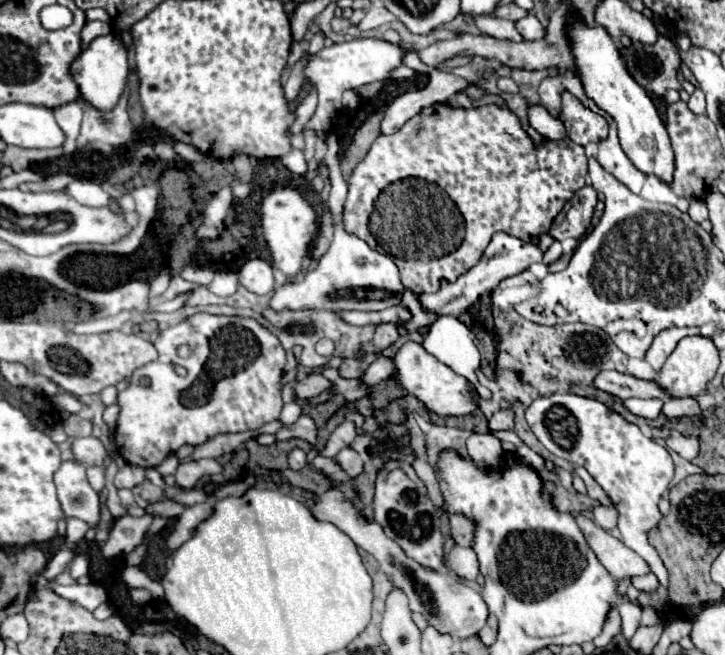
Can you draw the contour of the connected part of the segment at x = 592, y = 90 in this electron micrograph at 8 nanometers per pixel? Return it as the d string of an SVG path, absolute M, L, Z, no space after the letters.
M572 20L568 26L568 34L572 54L576 58L576 68L584 84L584 92L596 102L600 110L608 112L614 118L618 126L620 146L630 158L630 162L640 172L648 176L652 174L658 180L670 184L674 176L674 152L670 146L668 132L650 96L628 74L624 58L620 56L620 46L612 40L612 36L608 36L608 32L604 32L604 28L586 28L582 20Z

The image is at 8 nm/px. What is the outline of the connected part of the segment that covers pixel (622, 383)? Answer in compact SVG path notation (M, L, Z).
M600 372L594 380L594 386L614 394L622 400L626 398L664 398L668 396L664 388L658 386L658 382L650 382L650 380L640 380L634 378L630 374L622 374L622 372Z

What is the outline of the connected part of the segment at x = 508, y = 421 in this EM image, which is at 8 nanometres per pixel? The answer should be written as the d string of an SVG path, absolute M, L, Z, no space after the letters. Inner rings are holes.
M500 410L500 412L496 412L496 414L490 418L488 428L490 428L492 432L498 432L498 430L512 430L512 428L514 428L512 412L510 412L510 410Z

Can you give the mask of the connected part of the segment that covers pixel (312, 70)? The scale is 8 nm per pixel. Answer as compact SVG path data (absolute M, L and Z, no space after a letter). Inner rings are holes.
M356 38L350 42L334 44L330 48L322 48L316 56L310 56L310 62L304 70L306 78L316 84L318 88L318 108L314 116L304 127L304 130L312 130L316 136L324 138L330 122L338 116L340 110L340 98L344 90L356 90L364 84L376 82L376 80L386 80L398 66L402 66L404 54L412 50L404 44L390 44L382 38Z

